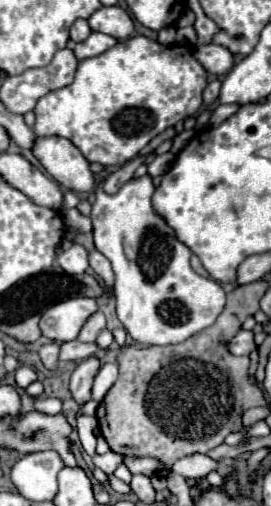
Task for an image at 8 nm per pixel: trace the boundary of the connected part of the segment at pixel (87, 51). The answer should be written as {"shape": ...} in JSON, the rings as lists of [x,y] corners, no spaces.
{"shape":[[[91,33],[85,41],[77,43],[75,45],[75,57],[81,61],[81,59],[87,59],[87,57],[97,57],[101,53],[105,53],[107,49],[111,49],[117,41],[111,37],[111,35],[101,35],[101,33]]]}

